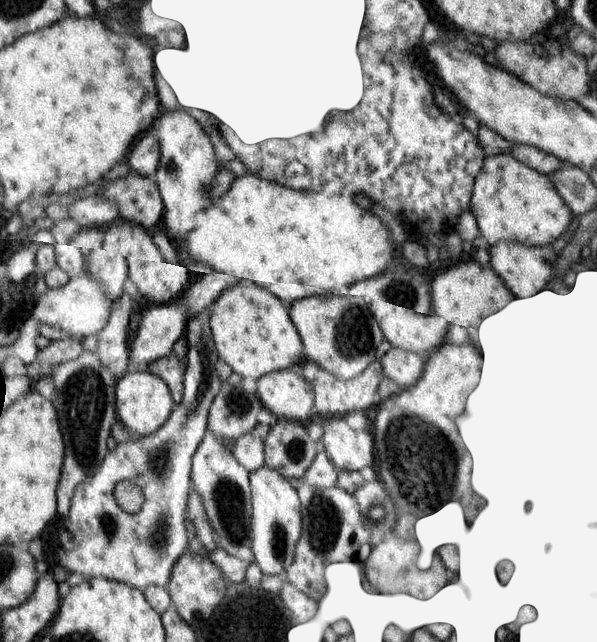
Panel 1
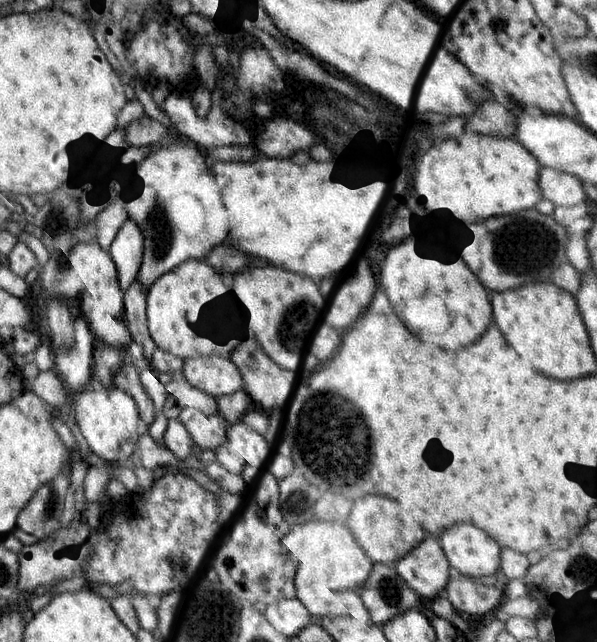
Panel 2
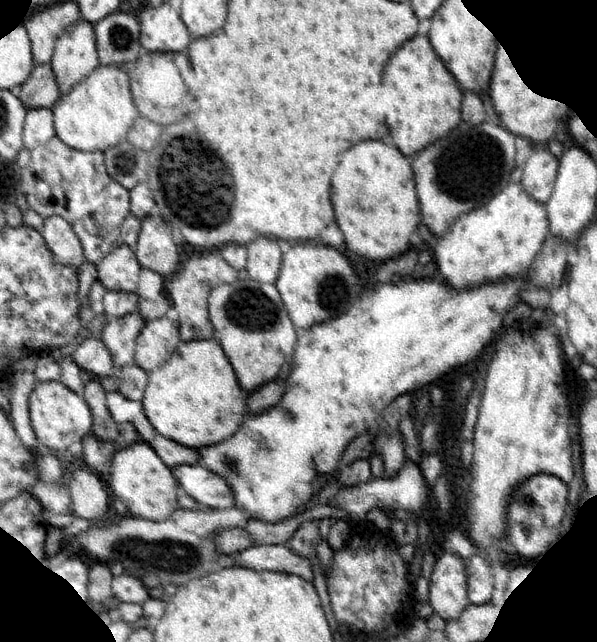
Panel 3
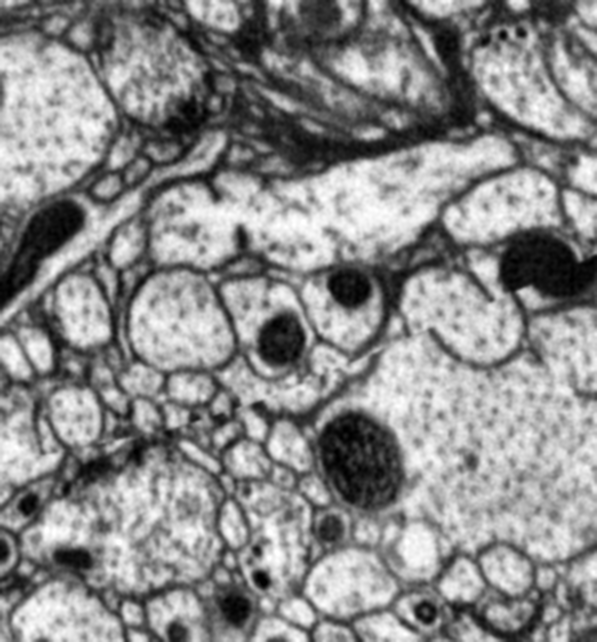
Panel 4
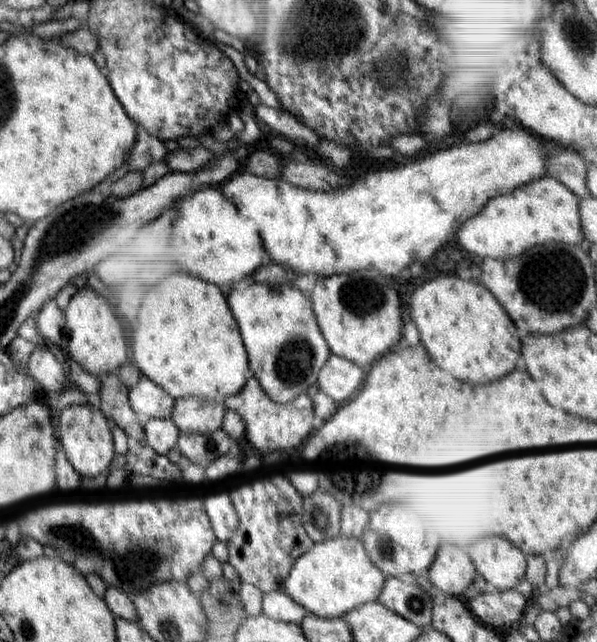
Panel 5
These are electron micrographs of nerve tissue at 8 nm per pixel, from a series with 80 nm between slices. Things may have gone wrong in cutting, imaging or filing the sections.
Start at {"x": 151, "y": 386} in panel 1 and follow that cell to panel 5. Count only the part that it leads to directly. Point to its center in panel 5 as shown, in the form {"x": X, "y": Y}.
{"x": 86, "y": 439}

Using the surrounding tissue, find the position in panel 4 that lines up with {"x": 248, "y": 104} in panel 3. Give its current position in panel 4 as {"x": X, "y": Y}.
{"x": 458, "y": 468}

